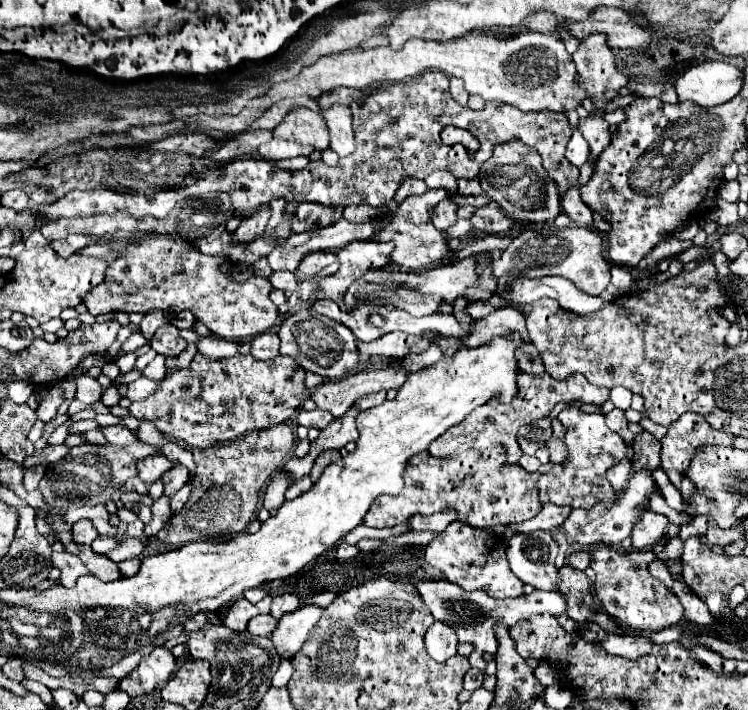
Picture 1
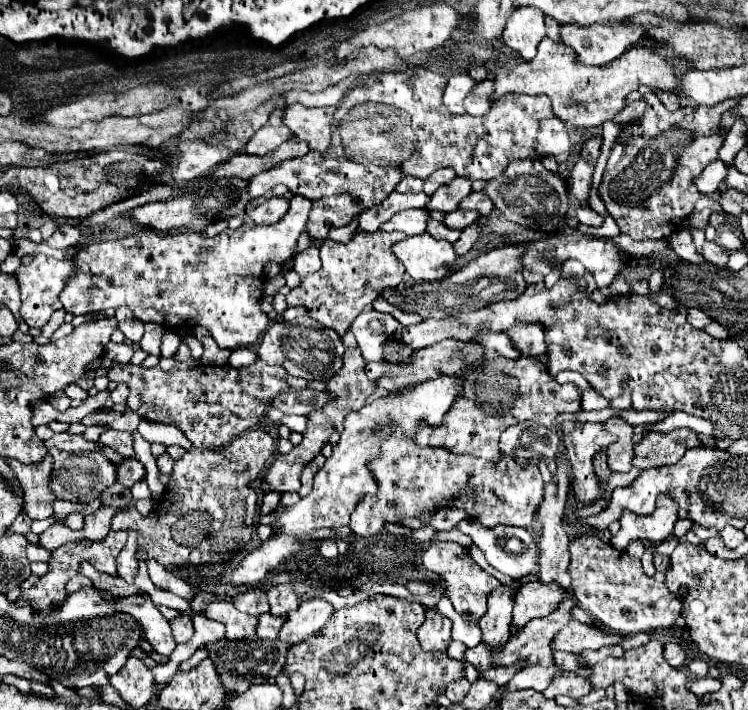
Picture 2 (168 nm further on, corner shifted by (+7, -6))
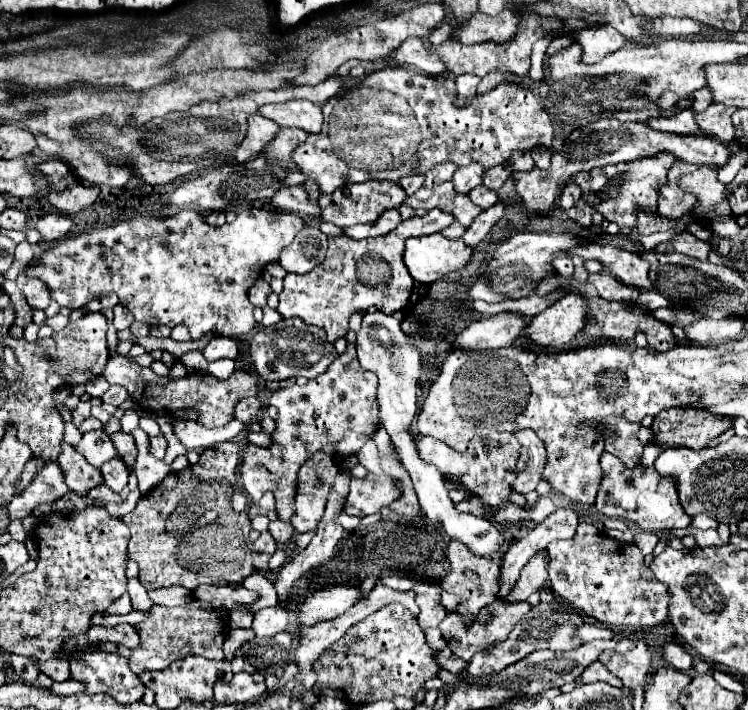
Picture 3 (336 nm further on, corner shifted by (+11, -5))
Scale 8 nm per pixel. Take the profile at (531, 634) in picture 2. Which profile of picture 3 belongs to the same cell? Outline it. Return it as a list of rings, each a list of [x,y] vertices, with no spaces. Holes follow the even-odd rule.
[[[444,648],[444,650],[438,650],[438,662],[440,662],[440,668],[444,666],[448,672],[452,674],[458,674],[462,670],[466,670],[468,662],[462,662],[462,660],[456,660],[454,652],[450,652],[450,648]]]

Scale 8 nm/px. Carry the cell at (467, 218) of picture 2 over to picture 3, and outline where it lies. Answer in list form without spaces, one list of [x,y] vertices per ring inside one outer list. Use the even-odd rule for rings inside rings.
[[[430,210],[422,218],[414,216],[404,220],[392,232],[378,238],[352,240],[346,236],[328,236],[326,258],[314,270],[306,274],[288,273],[284,278],[284,290],[280,292],[278,312],[282,318],[302,318],[306,324],[326,330],[328,342],[344,338],[348,332],[348,320],[354,312],[376,306],[384,314],[396,314],[408,308],[412,296],[412,276],[402,260],[404,240],[412,236],[428,236],[440,232],[452,224],[452,216],[440,210]]]

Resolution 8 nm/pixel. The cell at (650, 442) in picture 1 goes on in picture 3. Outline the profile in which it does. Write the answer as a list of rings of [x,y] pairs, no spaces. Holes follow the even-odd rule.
[[[700,402],[696,406],[668,408],[660,412],[652,424],[656,434],[654,442],[658,442],[662,450],[678,446],[700,450],[728,428],[732,428],[732,420],[708,412]]]

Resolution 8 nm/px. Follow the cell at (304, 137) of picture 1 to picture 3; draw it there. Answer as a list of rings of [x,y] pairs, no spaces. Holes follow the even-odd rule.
[[[260,114],[248,116],[248,134],[236,150],[236,160],[248,162],[248,160],[256,158],[258,152],[276,136],[278,128],[280,126],[276,122],[260,116]]]

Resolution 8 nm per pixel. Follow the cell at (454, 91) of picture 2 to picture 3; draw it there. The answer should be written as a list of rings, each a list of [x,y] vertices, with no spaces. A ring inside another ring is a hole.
[[[460,74],[456,78],[456,86],[458,86],[458,92],[460,92],[458,104],[464,104],[464,100],[470,100],[476,94],[478,82],[480,82],[480,76],[474,76],[474,74]]]

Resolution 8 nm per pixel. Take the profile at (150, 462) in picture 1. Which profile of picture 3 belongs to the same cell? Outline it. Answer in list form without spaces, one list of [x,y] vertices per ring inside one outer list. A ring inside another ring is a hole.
[[[112,458],[108,460],[102,468],[100,468],[102,476],[104,476],[104,484],[110,486],[114,492],[122,492],[128,484],[128,468],[120,458]]]

